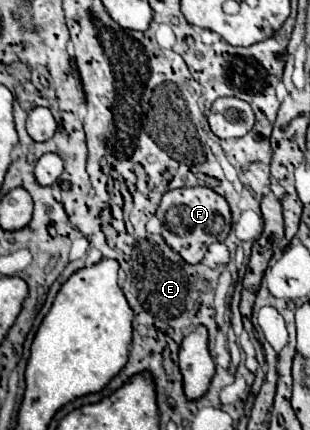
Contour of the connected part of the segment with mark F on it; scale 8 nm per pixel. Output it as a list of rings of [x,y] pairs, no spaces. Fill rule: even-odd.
[[[207,186],[169,190],[157,208],[157,218],[163,222],[161,234],[167,244],[189,264],[201,262],[207,248],[213,242],[223,242],[231,230],[231,212],[227,200]]]

